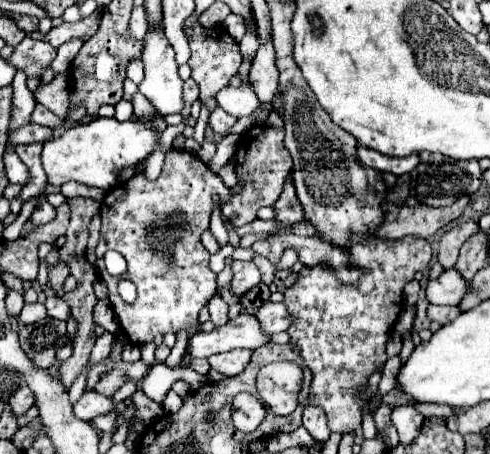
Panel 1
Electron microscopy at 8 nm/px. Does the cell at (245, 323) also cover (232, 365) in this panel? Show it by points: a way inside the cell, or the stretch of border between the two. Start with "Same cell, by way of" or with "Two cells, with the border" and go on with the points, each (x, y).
Two cells, with the border (208, 359), (210, 356), (218, 355), (224, 352), (231, 352), (237, 349), (247, 349), (247, 351), (253, 351)

